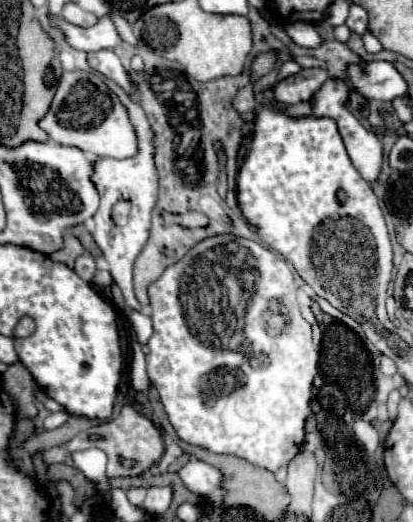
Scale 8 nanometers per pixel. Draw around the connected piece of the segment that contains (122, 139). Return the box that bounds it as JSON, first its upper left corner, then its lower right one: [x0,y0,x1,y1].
[38,72,136,158]

